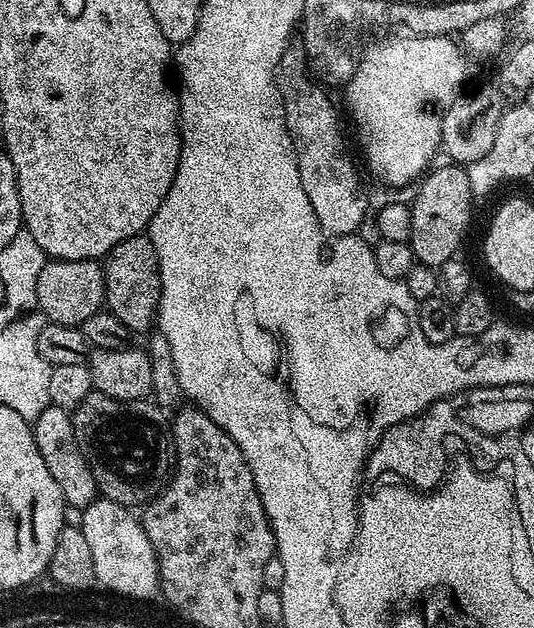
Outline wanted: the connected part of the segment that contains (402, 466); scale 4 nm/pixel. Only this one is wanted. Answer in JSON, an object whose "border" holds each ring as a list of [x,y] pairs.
{"border":[[[450,399],[439,400],[429,406],[429,411],[421,414],[421,419],[416,424],[411,424],[408,428],[398,424],[389,429],[388,432],[385,432],[383,437],[388,446],[399,444],[399,456],[390,456],[390,454],[378,456],[376,460],[371,460],[373,470],[375,472],[384,472],[391,478],[398,478],[402,483],[416,490],[434,490],[438,488],[449,472],[449,453],[445,450],[443,443],[445,442],[447,428],[453,427],[457,419],[457,413],[451,409],[451,404],[452,401]]]}

